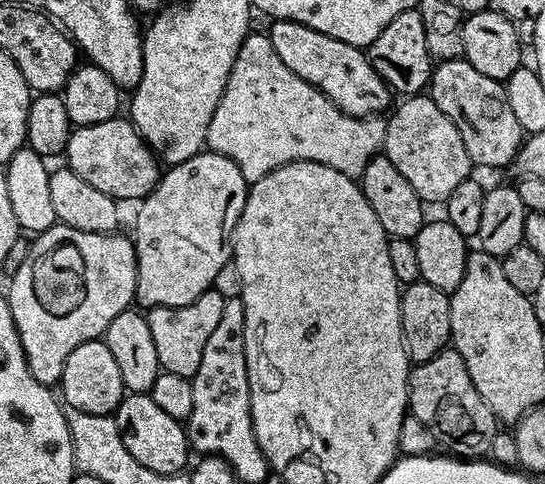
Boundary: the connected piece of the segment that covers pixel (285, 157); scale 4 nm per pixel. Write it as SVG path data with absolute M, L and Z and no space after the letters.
M266 34L244 38L206 135L206 148L232 158L247 182L297 160L320 162L358 178L385 143L386 120L381 115L349 116L340 110L319 88L304 82L280 62Z

